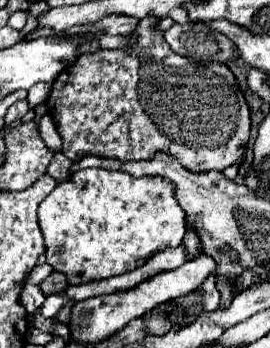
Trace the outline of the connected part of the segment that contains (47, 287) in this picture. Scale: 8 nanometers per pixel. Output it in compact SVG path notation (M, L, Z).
M53 271L39 287L41 287L43 295L61 293L61 291L67 287L67 275L63 275L63 273L59 273L59 271Z

